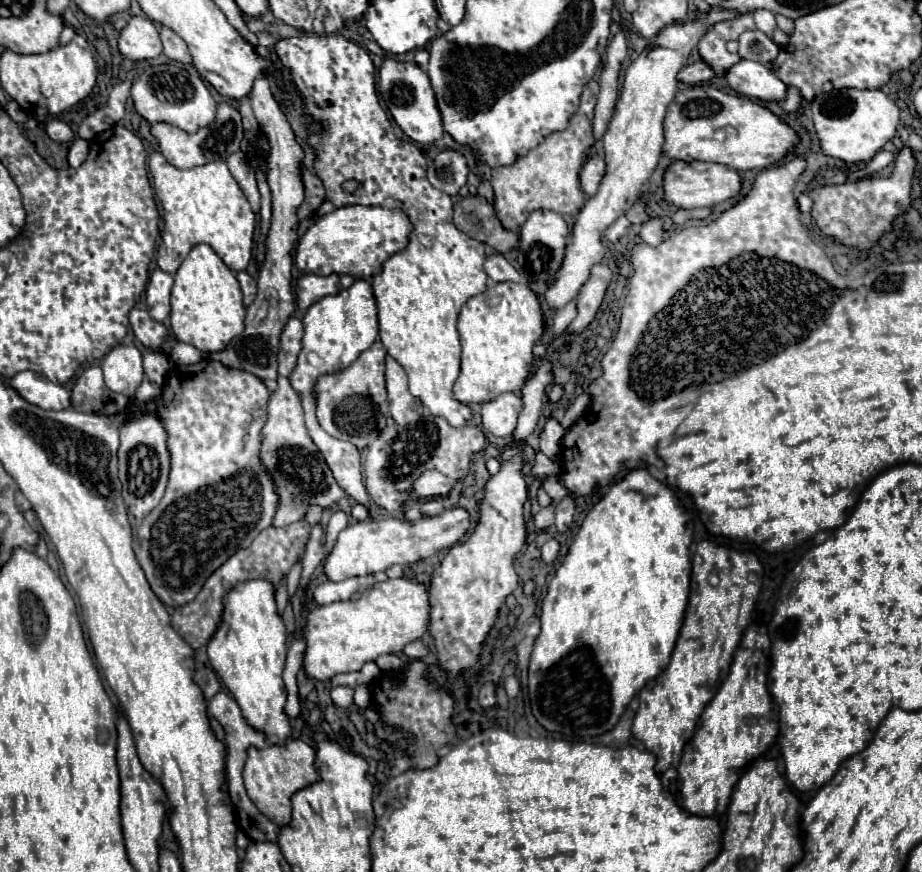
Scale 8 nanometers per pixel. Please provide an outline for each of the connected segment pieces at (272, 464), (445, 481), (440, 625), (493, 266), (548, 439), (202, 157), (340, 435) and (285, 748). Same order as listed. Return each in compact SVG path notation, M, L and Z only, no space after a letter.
M278 377L278 389L270 395L268 419L262 427L262 447L258 457L262 461L262 467L274 481L274 489L278 495L278 511L274 515L272 527L286 527L290 523L304 519L310 505L326 509L338 503L342 497L346 497L346 493L332 477L332 471L320 455L318 447L312 443L308 429L304 425L300 397L296 395L296 391L292 391L292 387L288 387L286 377Z
M424 471L414 483L412 483L412 489L414 493L420 497L420 499L428 499L428 497L442 497L442 495L448 495L450 489L452 489L452 481L438 473L438 471Z
M542 359L538 363L538 367L532 371L532 375L526 379L524 387L522 387L522 411L518 415L518 425L512 433L512 441L508 445L506 451L502 451L500 455L500 471L496 475L492 475L484 487L484 497L478 501L478 523L476 529L472 531L472 535L460 543L454 545L448 555L444 557L442 565L432 573L430 585L428 585L428 595L430 595L430 633L436 641L436 651L438 651L438 659L440 665L444 669L448 669L452 675L458 675L460 671L468 669L470 665L474 665L480 657L482 651L482 641L486 639L488 631L492 629L498 609L500 605L506 601L506 597L518 587L518 575L514 571L514 557L518 555L518 551L524 547L526 543L526 523L524 523L524 501L528 497L526 493L526 481L522 475L522 465L524 465L524 457L522 457L522 443L524 439L528 439L538 423L538 417L542 413L542 399L546 393L546 387L554 381L554 373L552 373L552 363Z
M496 253L496 255L486 259L484 271L496 283L500 283L500 281L514 281L514 283L518 283L520 281L520 273L500 253Z
M550 419L550 421L544 425L542 433L540 433L540 451L542 451L546 457L550 457L550 459L558 461L560 439L562 439L562 435L564 435L564 433L566 433L566 431L564 431L564 427L562 427L558 421Z
M220 103L214 123L210 123L204 129L200 129L198 133L186 133L186 131L180 131L178 127L172 127L168 123L154 123L154 125L150 125L150 133L158 141L160 153L166 157L166 161L170 165L178 167L178 169L192 169L192 167L198 167L198 165L210 163L210 161L224 161L232 153L240 151L240 143L244 139L240 113L230 103Z
M378 339L370 349L366 349L350 367L336 375L322 375L316 383L316 417L320 427L336 439L356 445L360 451L378 437L388 421L388 399L384 383L384 359L386 349Z
M298 739L286 741L284 745L268 745L266 749L248 747L248 759L246 759L246 765L242 771L244 785L246 785L250 801L272 823L286 825L290 821L290 813L292 813L290 797L298 789L302 789L318 779L316 769L314 769L314 757L316 757L316 751L308 743L302 743Z

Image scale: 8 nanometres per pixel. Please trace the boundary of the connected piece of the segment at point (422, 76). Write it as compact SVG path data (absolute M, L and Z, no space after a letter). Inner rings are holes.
M386 59L380 67L378 83L380 83L380 93L394 121L404 131L404 135L408 135L416 143L434 143L444 135L440 111L436 107L436 97L432 95L432 87L428 87L428 75L416 63Z

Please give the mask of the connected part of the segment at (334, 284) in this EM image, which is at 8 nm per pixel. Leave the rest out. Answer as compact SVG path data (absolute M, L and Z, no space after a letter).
M302 275L296 283L296 305L300 311L306 311L316 299L322 299L324 295L336 295L340 291L340 277L338 275L328 275L328 277L318 277L318 275Z

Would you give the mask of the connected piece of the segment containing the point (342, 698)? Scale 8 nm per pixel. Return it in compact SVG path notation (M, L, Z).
M336 687L336 689L332 689L332 693L330 693L334 705L338 705L338 707L342 707L342 709L348 709L348 707L352 705L352 695L354 695L354 691L352 691L350 687Z

